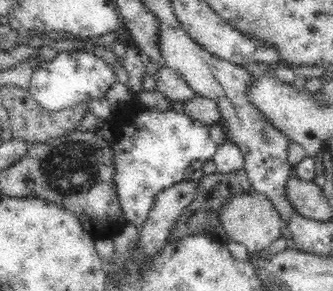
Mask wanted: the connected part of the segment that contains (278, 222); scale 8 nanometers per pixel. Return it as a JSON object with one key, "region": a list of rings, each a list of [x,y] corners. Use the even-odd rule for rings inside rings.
{"region":[[[254,190],[232,196],[225,201],[220,210],[220,221],[230,240],[243,244],[250,253],[259,253],[273,244],[281,236],[281,228],[285,225],[275,205]]]}

